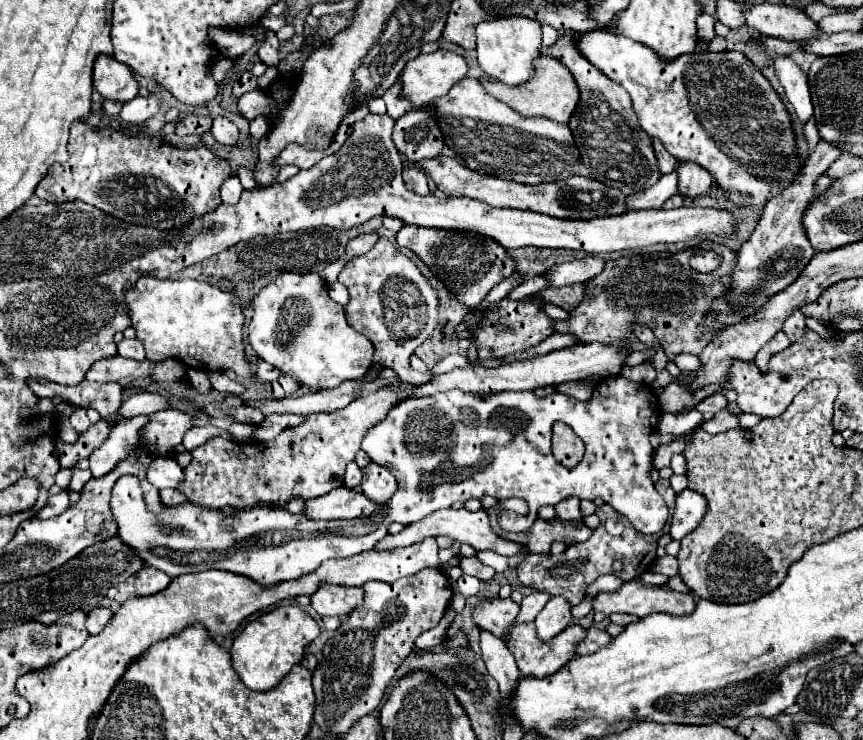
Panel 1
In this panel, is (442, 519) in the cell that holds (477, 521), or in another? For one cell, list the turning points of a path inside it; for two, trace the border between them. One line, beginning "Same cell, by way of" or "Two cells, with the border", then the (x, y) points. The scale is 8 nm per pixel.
Same cell, by way of (459, 525)

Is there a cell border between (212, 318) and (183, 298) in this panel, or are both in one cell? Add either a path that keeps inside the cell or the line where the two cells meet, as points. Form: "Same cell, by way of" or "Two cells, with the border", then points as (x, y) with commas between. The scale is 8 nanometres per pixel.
Same cell, by way of (194, 313)

